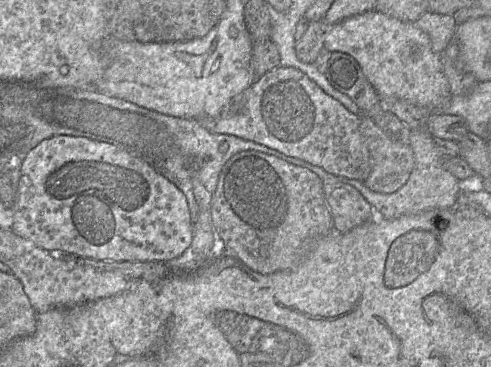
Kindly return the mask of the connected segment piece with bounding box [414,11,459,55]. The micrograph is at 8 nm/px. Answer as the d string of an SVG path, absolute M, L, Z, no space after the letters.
M431 11L424 13L414 24L428 34L433 50L440 55L456 37L456 30L459 26L454 15Z

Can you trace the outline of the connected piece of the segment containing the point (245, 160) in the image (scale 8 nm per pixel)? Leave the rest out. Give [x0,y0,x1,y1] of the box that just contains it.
[210,150,333,274]

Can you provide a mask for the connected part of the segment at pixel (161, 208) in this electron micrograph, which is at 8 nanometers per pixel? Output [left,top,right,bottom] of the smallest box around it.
[12,135,193,261]

